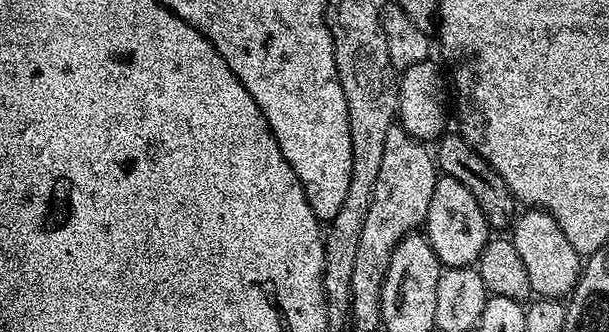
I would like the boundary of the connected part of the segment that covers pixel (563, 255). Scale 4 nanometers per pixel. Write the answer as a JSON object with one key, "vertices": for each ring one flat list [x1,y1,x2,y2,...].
{"vertices":[[525,208,510,226,510,240,518,251,526,272,530,275,530,287,537,298,555,297,564,299,576,288,582,272,582,254,574,251,570,239,562,227,545,209]]}

